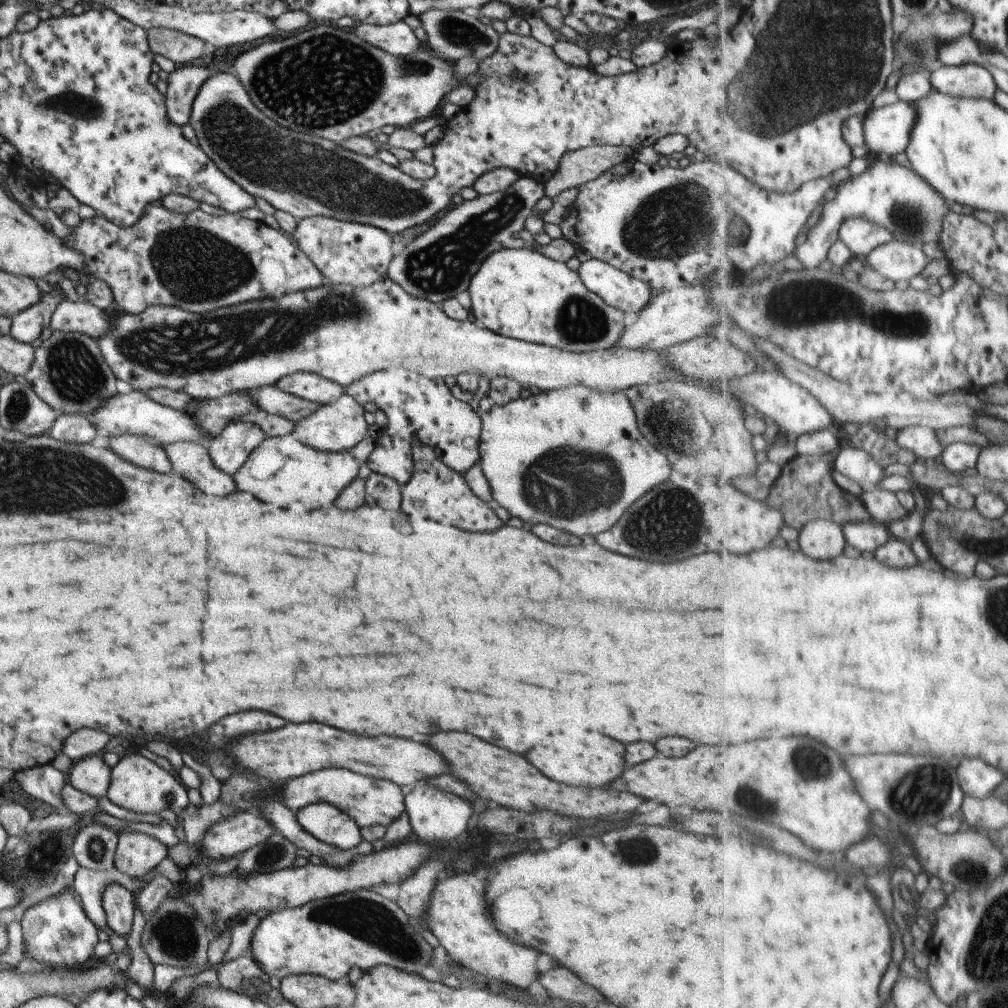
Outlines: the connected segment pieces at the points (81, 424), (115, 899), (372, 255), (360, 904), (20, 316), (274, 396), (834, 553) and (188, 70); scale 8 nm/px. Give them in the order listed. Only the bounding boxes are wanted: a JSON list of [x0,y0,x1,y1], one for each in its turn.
[[47,413,96,444],[100,882,133,937],[290,216,392,286],[248,888,433,981],[10,286,64,343],[247,385,323,421],[800,514,846,560],[160,67,212,128]]

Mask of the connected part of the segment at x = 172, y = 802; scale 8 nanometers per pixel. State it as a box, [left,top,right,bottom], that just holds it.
[104,753,187,818]

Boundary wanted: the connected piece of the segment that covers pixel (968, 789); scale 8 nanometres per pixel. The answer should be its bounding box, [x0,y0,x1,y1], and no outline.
[955,758,1005,798]

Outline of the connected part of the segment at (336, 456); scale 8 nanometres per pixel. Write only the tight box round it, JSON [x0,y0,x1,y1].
[231,437,358,512]

